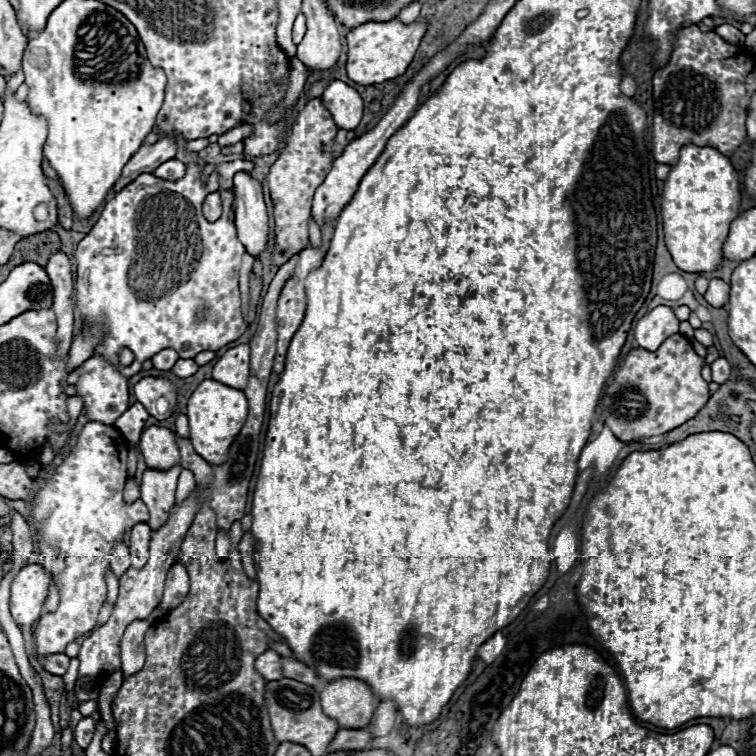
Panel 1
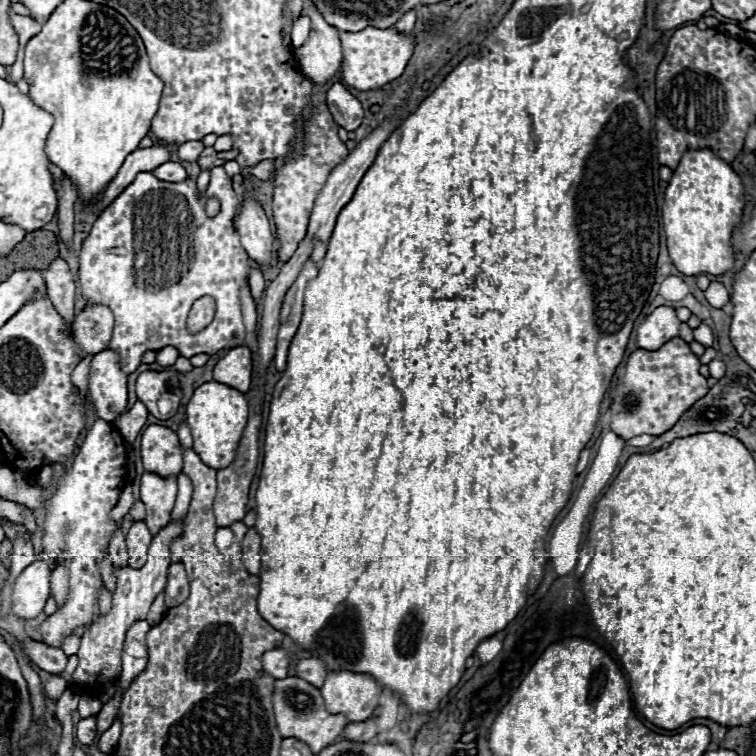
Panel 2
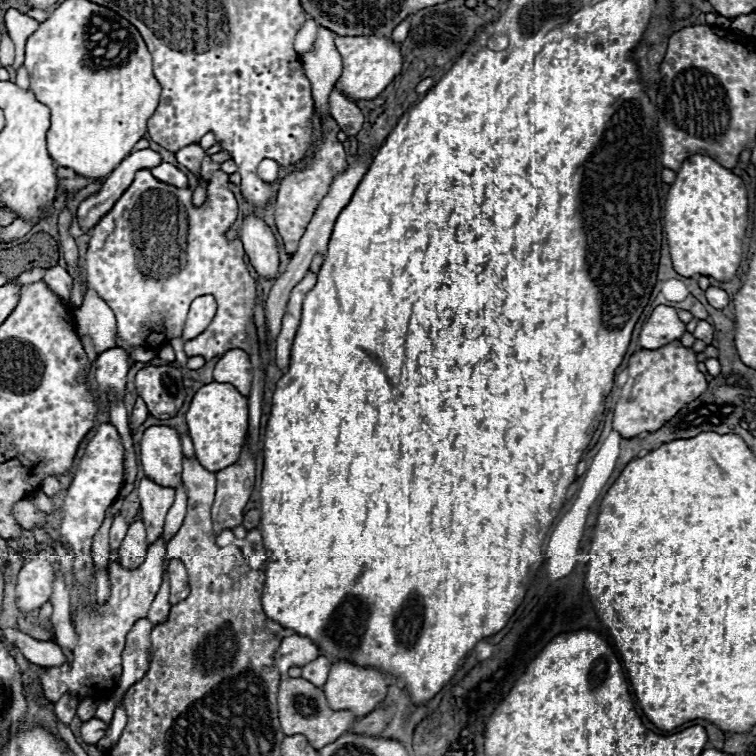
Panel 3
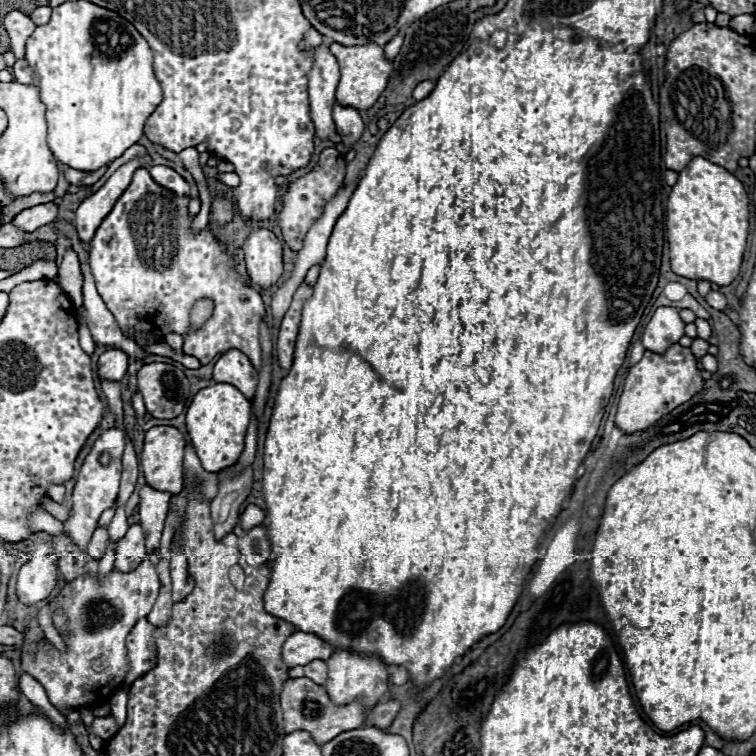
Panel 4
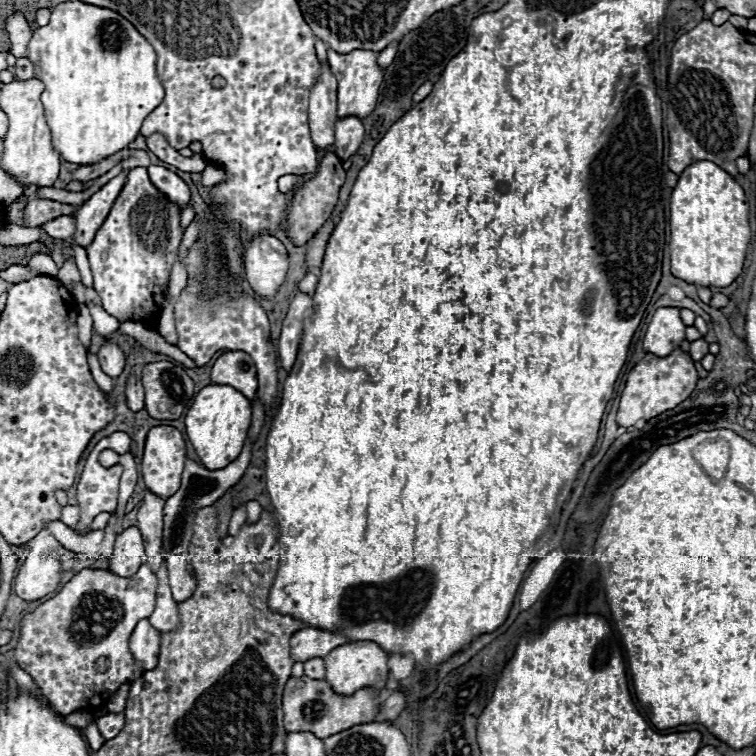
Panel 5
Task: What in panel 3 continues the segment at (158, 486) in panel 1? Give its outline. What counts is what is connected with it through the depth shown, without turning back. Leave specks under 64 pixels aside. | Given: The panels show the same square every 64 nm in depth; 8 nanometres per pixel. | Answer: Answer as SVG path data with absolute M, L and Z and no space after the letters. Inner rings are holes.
M150 478L140 480L140 500L142 500L142 522L146 524L148 544L154 544L156 538L162 536L164 518L174 502L174 488L160 486Z

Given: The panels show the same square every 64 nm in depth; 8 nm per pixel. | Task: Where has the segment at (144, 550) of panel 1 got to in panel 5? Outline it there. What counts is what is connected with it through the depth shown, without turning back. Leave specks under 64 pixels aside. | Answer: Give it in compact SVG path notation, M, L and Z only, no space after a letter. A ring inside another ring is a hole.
M130 526L116 536L116 546L108 570L118 576L132 576L144 560L146 558L144 558L142 534L136 526Z

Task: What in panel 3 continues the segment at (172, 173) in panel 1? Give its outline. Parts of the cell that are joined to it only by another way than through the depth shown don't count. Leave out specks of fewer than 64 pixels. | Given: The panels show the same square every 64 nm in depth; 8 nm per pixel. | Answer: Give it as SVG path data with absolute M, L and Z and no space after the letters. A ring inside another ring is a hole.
M162 162L160 166L152 168L150 172L152 172L152 174L154 174L158 180L162 180L162 182L166 182L166 184L174 184L174 186L178 186L178 188L184 188L184 186L188 186L186 174L184 174L180 168L176 168L174 164Z

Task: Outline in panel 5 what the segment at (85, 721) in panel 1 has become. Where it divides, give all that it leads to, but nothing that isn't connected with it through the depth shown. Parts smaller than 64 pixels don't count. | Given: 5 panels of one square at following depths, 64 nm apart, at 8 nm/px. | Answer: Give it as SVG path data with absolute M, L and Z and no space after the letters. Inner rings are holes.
M106 714L96 720L96 726L98 726L100 734L104 736L104 740L110 740L124 728L124 716L122 714Z

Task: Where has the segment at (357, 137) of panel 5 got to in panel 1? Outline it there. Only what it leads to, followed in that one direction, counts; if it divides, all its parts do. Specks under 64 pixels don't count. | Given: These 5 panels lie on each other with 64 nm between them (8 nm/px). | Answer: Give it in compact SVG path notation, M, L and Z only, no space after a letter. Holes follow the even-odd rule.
M334 80L328 84L322 94L322 104L334 116L334 122L342 130L356 130L362 120L362 98L360 94L342 80Z

